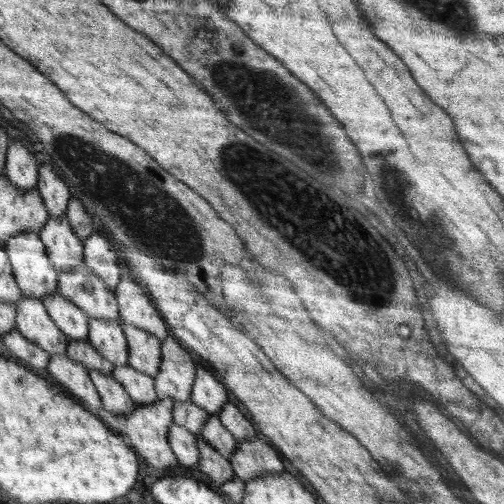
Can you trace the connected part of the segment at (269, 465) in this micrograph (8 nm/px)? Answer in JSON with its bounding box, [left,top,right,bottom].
[230,435,285,483]

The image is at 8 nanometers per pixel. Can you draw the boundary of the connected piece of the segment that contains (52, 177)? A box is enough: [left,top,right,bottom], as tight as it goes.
[37,164,71,218]

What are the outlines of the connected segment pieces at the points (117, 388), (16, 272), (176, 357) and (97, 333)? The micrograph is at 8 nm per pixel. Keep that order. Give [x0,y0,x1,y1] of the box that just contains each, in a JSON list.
[[88,370,135,416],[5,232,60,301],[154,336,197,402],[87,318,128,366]]

